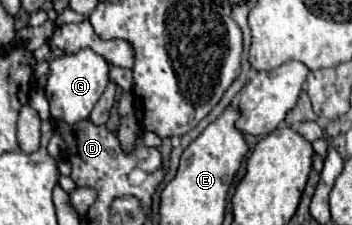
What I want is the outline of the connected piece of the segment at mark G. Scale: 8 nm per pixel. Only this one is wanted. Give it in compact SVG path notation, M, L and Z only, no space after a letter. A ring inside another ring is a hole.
M89 48L79 50L77 54L65 54L61 50L53 50L49 68L51 68L51 74L47 78L45 96L51 106L51 116L63 118L69 124L89 118L93 106L103 96L105 86L109 84L109 64L105 62L105 58L91 52Z

